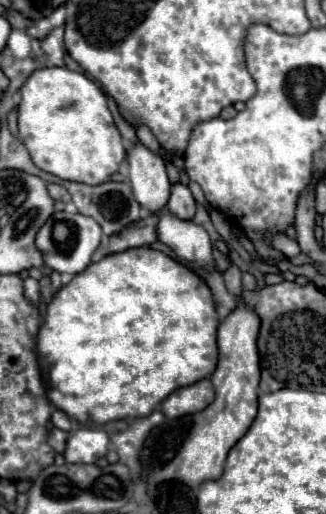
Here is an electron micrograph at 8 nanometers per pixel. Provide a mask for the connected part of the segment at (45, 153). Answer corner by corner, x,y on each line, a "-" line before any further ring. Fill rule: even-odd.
66,67
34,71
20,89
18,135
36,167
76,183
100,185
110,181
126,159
122,135
114,125
102,89
84,73

